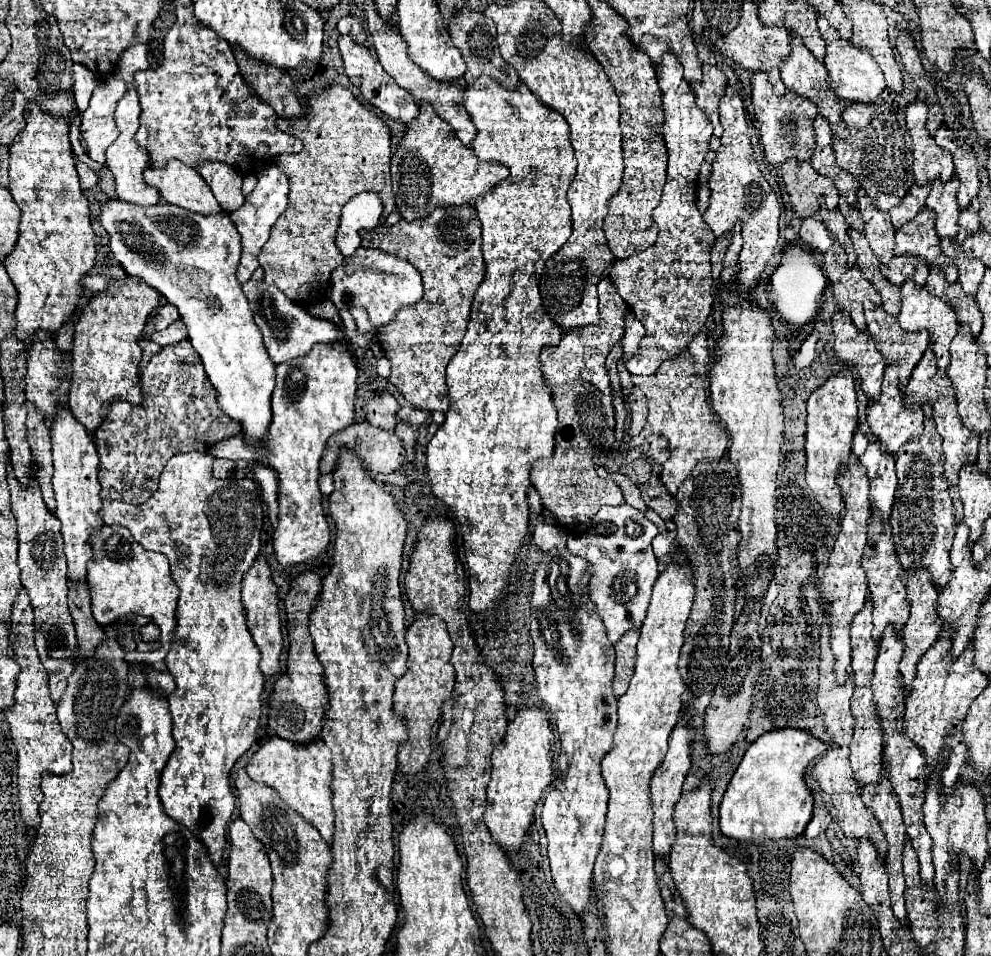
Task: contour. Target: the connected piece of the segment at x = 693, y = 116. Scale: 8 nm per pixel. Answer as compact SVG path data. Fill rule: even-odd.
M665 52L657 70L657 80L663 90L663 110L665 126L663 136L669 152L667 182L659 206L653 210L653 220L659 226L657 242L627 258L615 260L611 264L611 280L617 286L621 298L631 306L637 320L643 322L647 334L639 344L633 358L627 360L627 370L631 374L655 374L663 360L681 354L693 336L703 328L711 312L711 260L709 252L715 242L711 228L703 222L701 212L695 206L695 190L699 168L709 150L709 138L713 126L695 104L695 94L683 76L681 62Z

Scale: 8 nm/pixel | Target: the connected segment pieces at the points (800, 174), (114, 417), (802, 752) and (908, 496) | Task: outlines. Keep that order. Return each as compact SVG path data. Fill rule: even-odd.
M787 160L783 168L783 180L787 186L787 192L791 196L793 210L801 216L813 216L821 208L837 208L839 192L835 184L813 170L811 162L797 162Z
M189 340L177 342L173 346L165 346L159 354L151 358L147 368L139 376L139 386L143 392L141 404L129 404L125 400L113 402L109 414L95 430L97 452L101 458L99 464L99 482L101 482L101 498L121 500L127 504L143 504L157 488L159 474L169 458L175 454L191 452L191 450L211 450L217 442L239 434L239 422L227 418L215 402L215 390L211 390L211 382L207 382L207 374L203 370L199 354L195 354Z
M781 728L761 734L745 752L721 802L721 832L743 842L793 838L813 816L813 794L805 784L807 766L827 752L827 744L807 730Z
M929 404L923 406L925 412L925 424L923 434L917 440L907 442L903 450L895 456L897 460L897 492L895 502L891 508L891 540L895 542L895 560L911 574L911 570L919 570L921 566L927 566L927 570L933 574L933 580L937 586L947 584L949 572L951 572L951 544L955 536L955 508L949 496L947 480L943 478L943 448L941 438L935 430L933 422L933 410Z

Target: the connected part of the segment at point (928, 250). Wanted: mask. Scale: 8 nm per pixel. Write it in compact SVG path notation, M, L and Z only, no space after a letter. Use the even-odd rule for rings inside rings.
M923 208L919 216L915 216L911 222L903 224L895 234L895 254L915 254L917 258L925 260L927 264L937 264L945 276L947 282L957 282L957 270L955 264L941 252L939 246L941 238L935 234L935 214L931 210Z

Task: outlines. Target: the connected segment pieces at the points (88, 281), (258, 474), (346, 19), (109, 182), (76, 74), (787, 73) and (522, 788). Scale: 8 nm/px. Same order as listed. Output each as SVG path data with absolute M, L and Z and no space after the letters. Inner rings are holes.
M83 276L83 280L81 280L81 286L83 288L87 288L87 290L91 290L91 292L101 292L107 284L109 284L109 276Z
M253 464L253 474L255 474L255 482L261 486L261 496L263 496L263 502L267 504L267 508L269 508L269 520L275 528L277 510L279 510L279 504L277 504L277 474L269 466L261 466L261 464Z
M343 16L339 18L337 22L337 30L339 34L345 34L345 36L351 36L355 42L363 44L365 42L365 28L363 28L363 20L357 18L357 16Z
M103 166L103 170L101 170L101 178L99 178L99 184L97 186L109 198L117 198L117 194L115 194L115 176L107 170L107 166Z
M75 64L73 66L73 94L75 94L75 104L77 110L83 114L87 110L89 98L97 86L97 78L95 74L91 74L91 70L87 70L87 66Z
M791 32L791 54L783 60L783 66L781 66L781 78L785 82L785 86L789 90L793 90L795 94L803 96L803 98L809 98L817 104L819 108L819 114L823 114L827 120L831 120L831 130L833 134L837 134L839 138L847 138L849 136L849 130L845 126L839 126L835 120L841 120L841 102L839 98L835 96L835 92L831 90L831 84L829 84L829 78L827 78L827 68L823 62L819 62L807 48L805 44L801 42L801 38L797 34Z
M523 708L507 726L507 734L493 750L493 772L487 786L485 824L493 840L507 852L519 850L523 838L533 822L535 804L541 792L549 788L557 776L553 770L553 730L549 712L543 708Z

